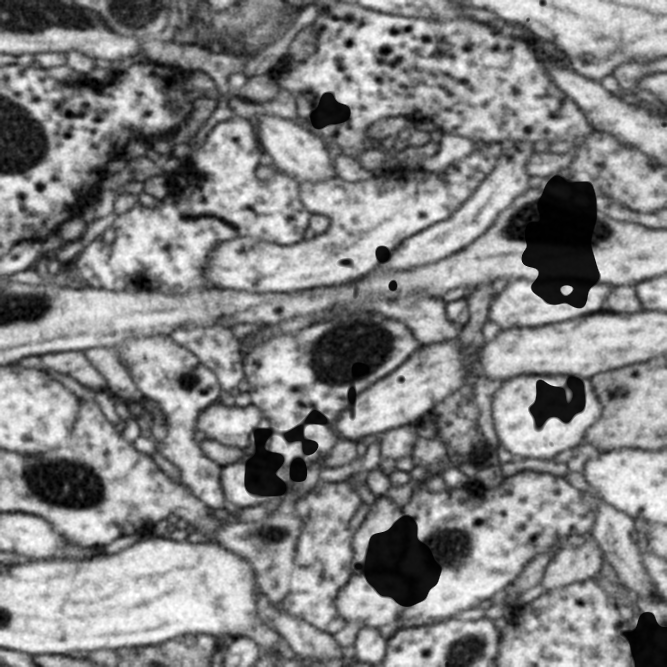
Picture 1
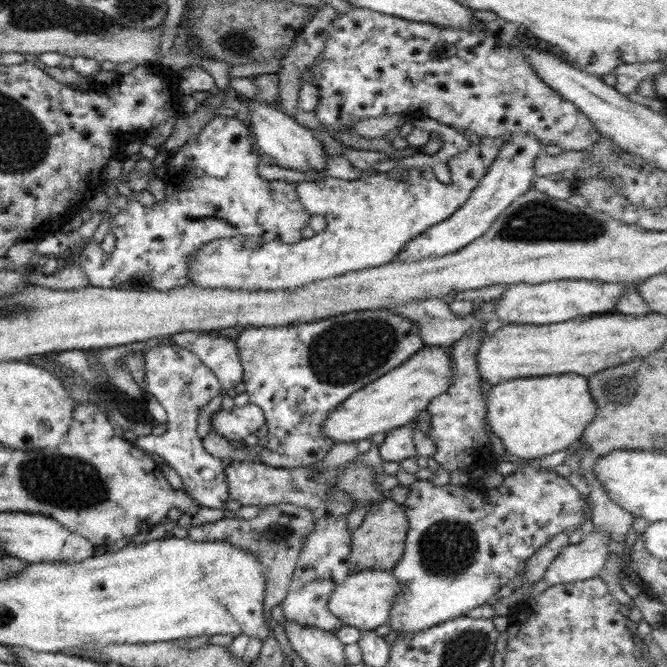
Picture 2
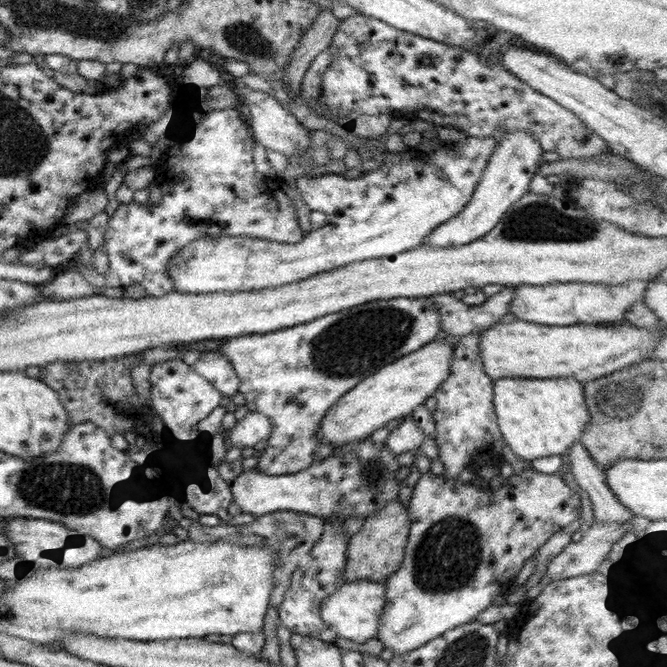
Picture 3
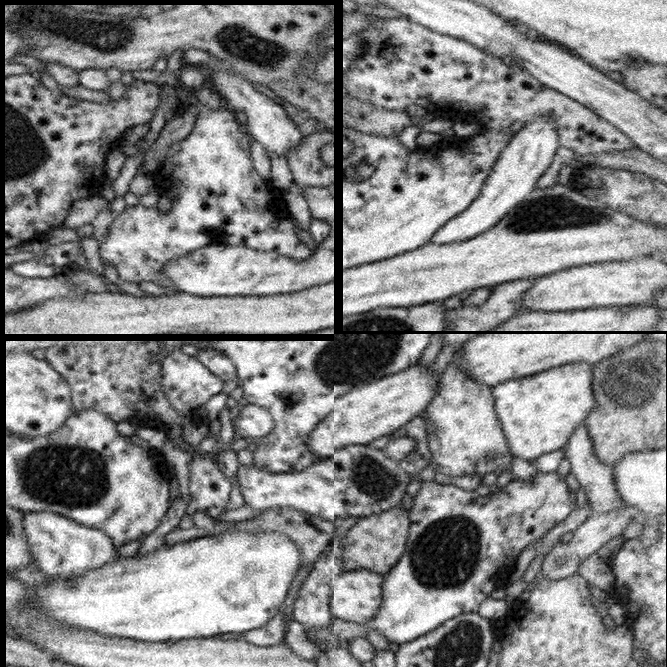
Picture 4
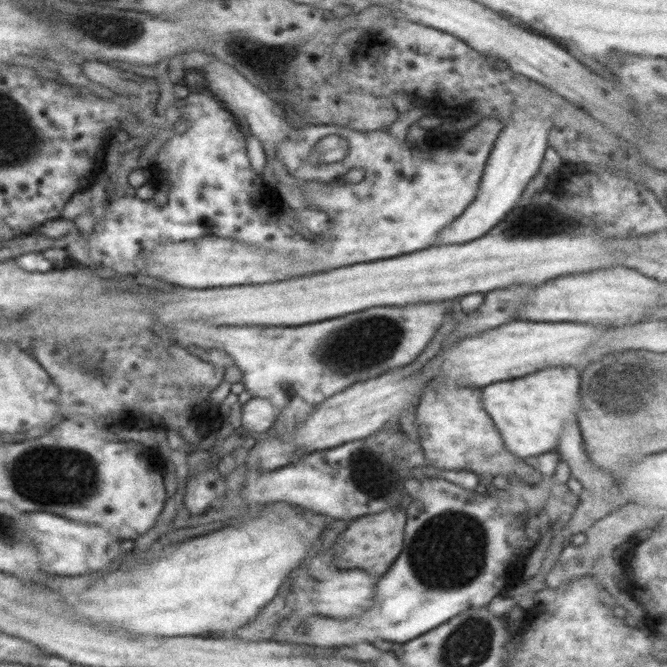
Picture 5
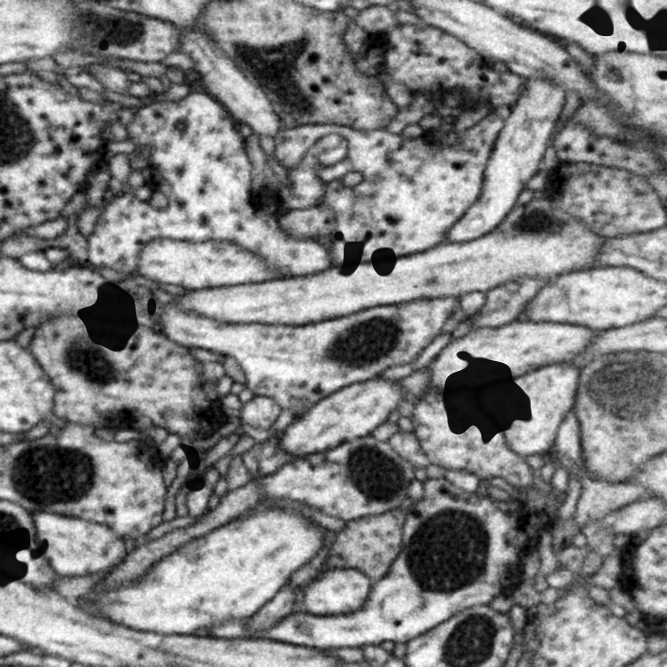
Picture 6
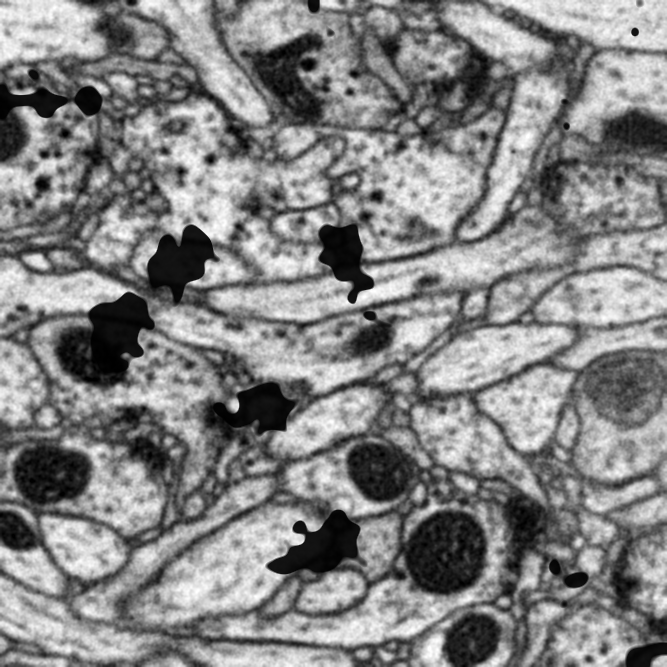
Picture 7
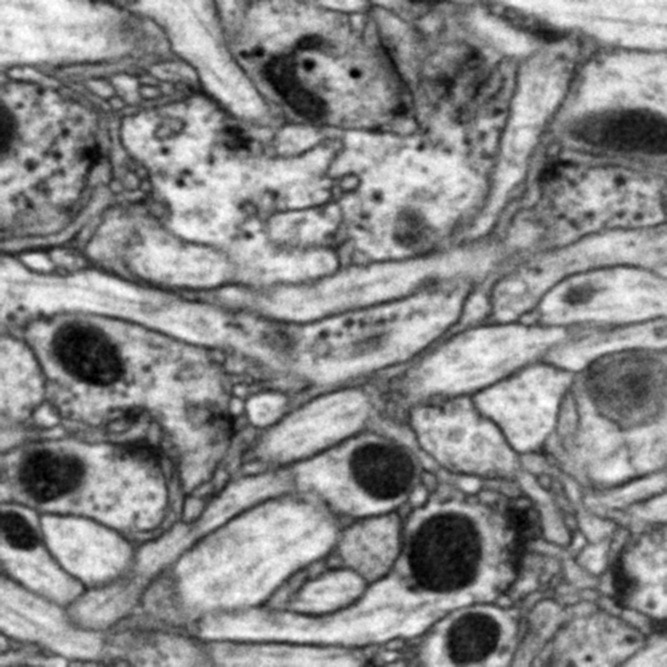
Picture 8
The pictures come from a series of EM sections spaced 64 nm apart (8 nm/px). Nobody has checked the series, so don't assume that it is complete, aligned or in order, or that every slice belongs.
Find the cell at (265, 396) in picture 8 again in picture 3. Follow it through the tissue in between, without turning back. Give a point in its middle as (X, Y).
(246, 433)

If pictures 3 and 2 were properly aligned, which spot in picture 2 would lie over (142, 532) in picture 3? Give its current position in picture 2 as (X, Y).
(142, 527)

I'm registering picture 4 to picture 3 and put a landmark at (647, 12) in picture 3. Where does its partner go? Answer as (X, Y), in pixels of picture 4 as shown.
(661, 12)

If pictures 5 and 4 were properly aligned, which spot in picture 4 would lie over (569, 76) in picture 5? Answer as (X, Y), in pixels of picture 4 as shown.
(581, 80)

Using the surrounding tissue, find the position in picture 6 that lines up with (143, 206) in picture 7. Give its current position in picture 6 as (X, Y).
(143, 206)

